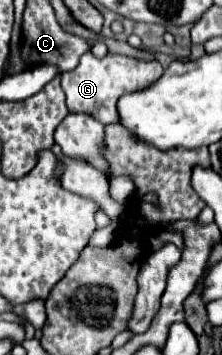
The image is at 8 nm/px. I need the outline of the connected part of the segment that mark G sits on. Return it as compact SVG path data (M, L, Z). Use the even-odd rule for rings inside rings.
M88 51L81 56L80 64L74 70L60 74L60 82L66 92L66 106L70 114L90 114L106 126L106 124L120 122L118 110L116 110L116 102L120 96L146 90L162 76L162 72L164 70L158 60L142 62L134 57L112 53L98 59Z

